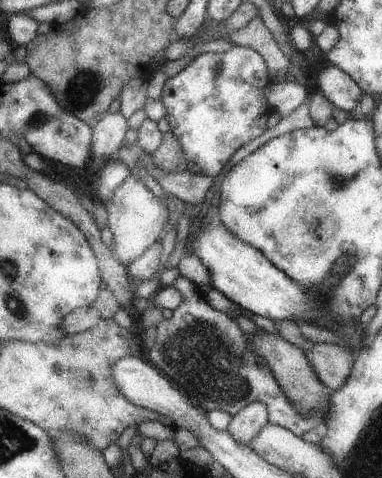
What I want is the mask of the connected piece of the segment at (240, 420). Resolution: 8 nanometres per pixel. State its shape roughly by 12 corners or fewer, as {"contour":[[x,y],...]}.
{"contour":[[254,401],[234,415],[228,433],[248,445],[268,423],[268,407]]}

